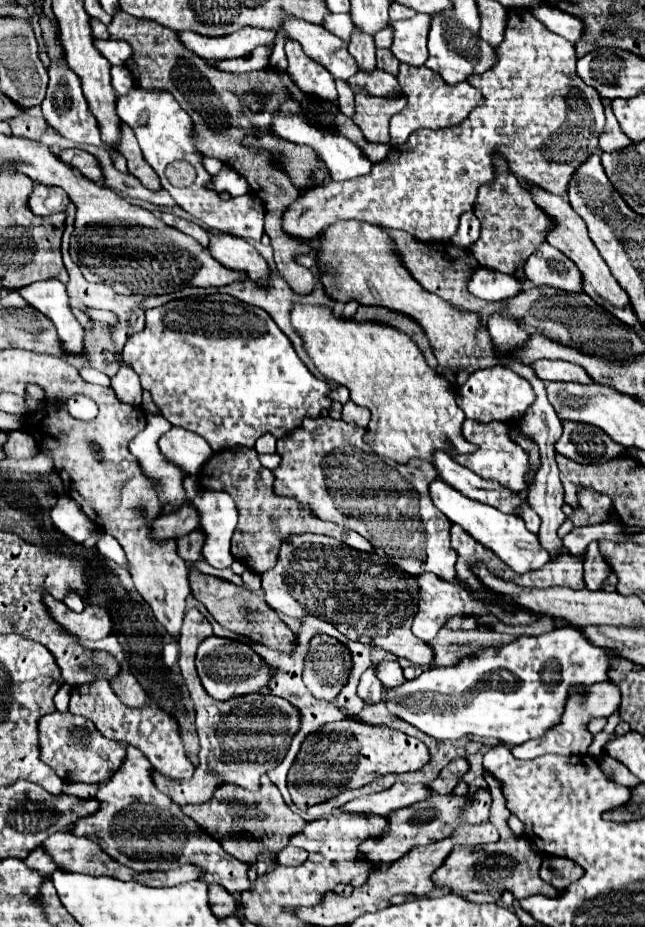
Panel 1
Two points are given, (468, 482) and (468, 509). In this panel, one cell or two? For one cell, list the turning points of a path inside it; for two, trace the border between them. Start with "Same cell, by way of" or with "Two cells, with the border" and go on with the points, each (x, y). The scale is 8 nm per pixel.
Two cells, with the border (438, 478), (472, 500), (493, 506), (504, 514), (520, 515), (520, 518), (524, 519), (527, 527), (538, 535)

